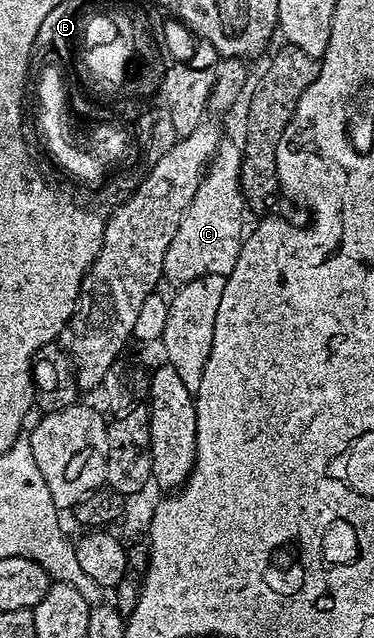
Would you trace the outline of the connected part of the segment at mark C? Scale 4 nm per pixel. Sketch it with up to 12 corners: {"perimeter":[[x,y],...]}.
{"perimeter":[[218,143],[168,246],[177,288],[234,271],[242,148]]}

